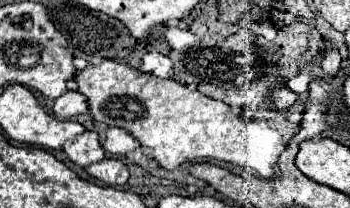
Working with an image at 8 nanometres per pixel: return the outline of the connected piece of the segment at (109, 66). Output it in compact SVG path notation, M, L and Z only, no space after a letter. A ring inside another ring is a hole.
M102 60L100 64L88 66L88 68L80 70L74 80L78 84L78 92L82 92L88 98L90 114L98 122L128 130L144 148L150 148L152 158L166 170L174 170L174 168L182 166L184 162L194 162L198 158L214 158L214 160L238 164L254 176L270 178L270 176L274 176L278 158L288 144L266 122L246 120L242 114L236 114L228 104L208 98L208 96L200 94L196 88L178 84L170 78L156 78L154 74L144 74L144 72L130 68L126 64L120 64L116 60Z

